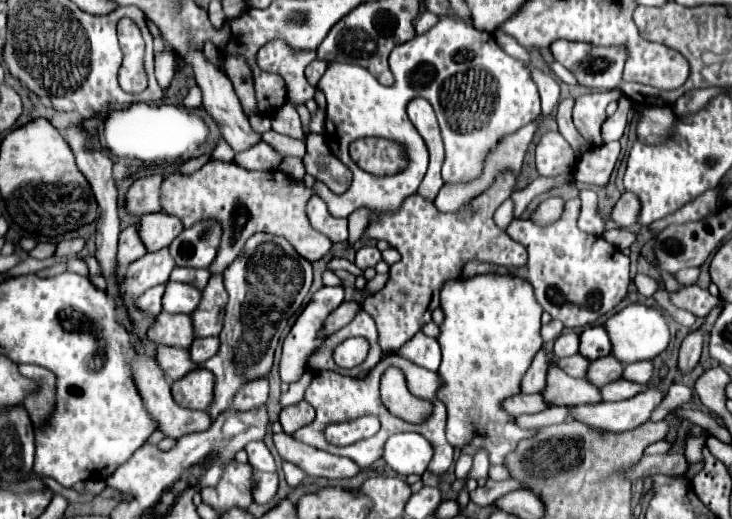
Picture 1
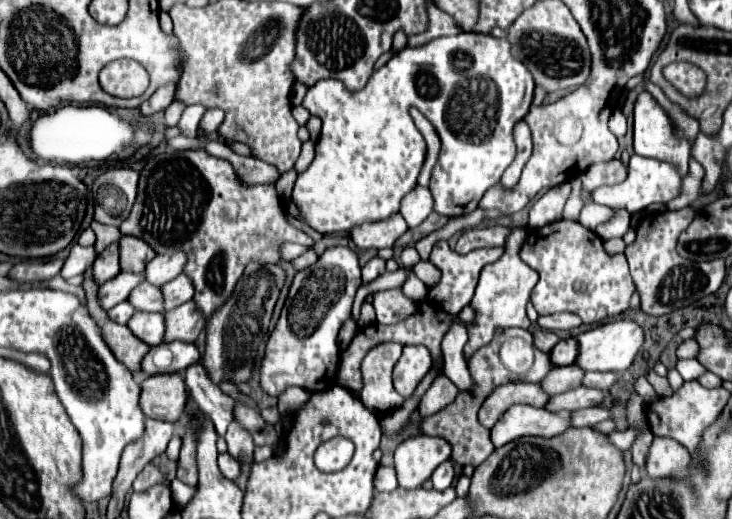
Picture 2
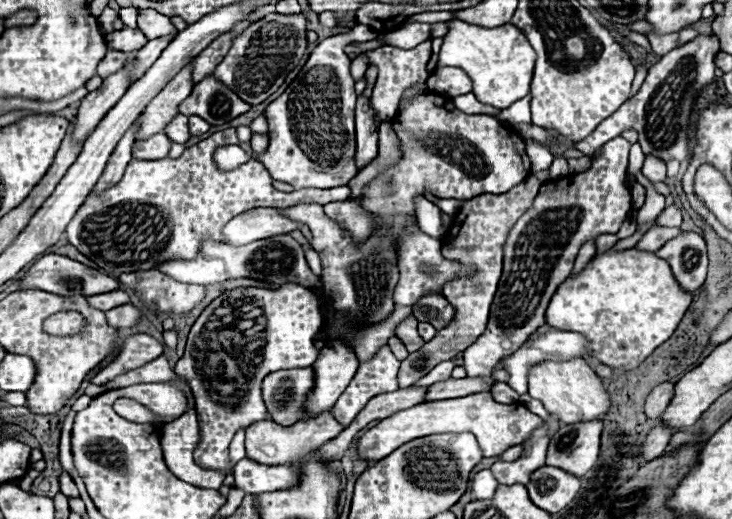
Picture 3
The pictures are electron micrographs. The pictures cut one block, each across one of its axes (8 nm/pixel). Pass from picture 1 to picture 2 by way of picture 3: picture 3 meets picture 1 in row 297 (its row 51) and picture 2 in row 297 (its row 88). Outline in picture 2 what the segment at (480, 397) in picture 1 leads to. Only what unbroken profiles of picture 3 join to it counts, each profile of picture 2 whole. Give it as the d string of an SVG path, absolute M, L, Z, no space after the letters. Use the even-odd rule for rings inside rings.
M526 228L512 230L504 254L480 272L476 294L472 298L472 308L476 310L476 320L468 330L468 342L464 346L466 358L470 358L478 348L488 344L498 326L502 326L502 328L510 328L510 326L530 328L530 324L532 324L526 316L526 304L530 300L532 288L538 282L538 272L532 270L530 266L526 266L526 262L522 262L518 256L518 248L522 246L524 240L526 240Z

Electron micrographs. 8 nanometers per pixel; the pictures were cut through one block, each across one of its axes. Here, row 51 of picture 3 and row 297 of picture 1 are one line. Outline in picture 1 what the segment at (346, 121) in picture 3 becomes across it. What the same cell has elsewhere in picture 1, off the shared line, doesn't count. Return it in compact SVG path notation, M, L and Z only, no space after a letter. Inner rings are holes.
M322 288L322 290L318 290L318 292L314 294L312 302L310 302L310 304L304 308L304 312L298 316L296 324L292 326L290 334L288 334L286 340L284 340L284 350L282 350L282 360L280 360L280 378L282 378L282 382L292 384L292 382L296 382L296 380L302 376L302 372L306 370L306 360L308 360L308 356L322 346L322 340L318 338L318 332L320 332L320 328L322 328L324 318L326 318L332 310L336 310L342 302L344 302L344 288Z

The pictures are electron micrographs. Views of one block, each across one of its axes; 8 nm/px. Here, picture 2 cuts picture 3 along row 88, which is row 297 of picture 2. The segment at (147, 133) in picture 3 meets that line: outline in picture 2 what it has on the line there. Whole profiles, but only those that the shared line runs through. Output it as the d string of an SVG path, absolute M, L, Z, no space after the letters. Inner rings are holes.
M184 274L174 278L172 282L166 282L160 290L162 290L162 296L164 296L164 312L178 308L180 304L192 300L192 296L194 296L194 286L192 286L190 278L184 276Z

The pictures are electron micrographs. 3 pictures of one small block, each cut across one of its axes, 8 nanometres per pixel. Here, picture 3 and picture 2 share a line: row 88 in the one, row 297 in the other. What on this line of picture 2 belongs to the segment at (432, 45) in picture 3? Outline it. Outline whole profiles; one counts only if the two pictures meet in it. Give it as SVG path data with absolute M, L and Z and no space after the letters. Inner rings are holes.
M400 288L394 290L378 290L374 292L374 310L376 310L376 320L380 324L396 324L410 314L416 312L416 300L410 300L402 294Z

